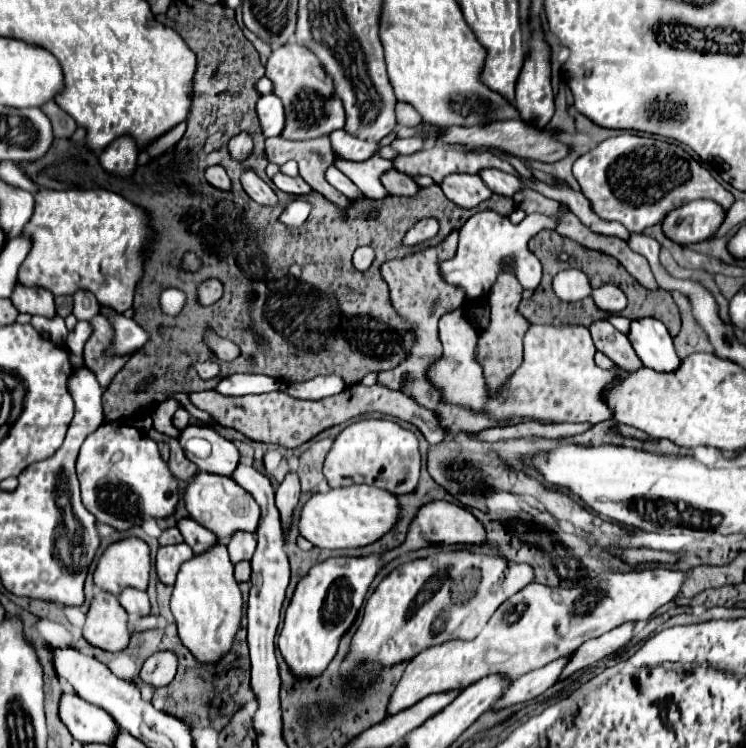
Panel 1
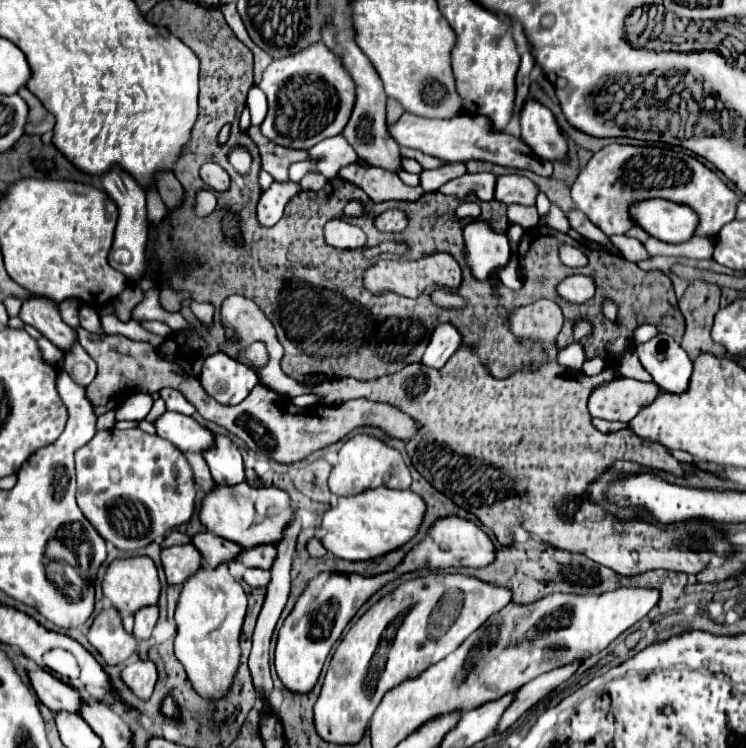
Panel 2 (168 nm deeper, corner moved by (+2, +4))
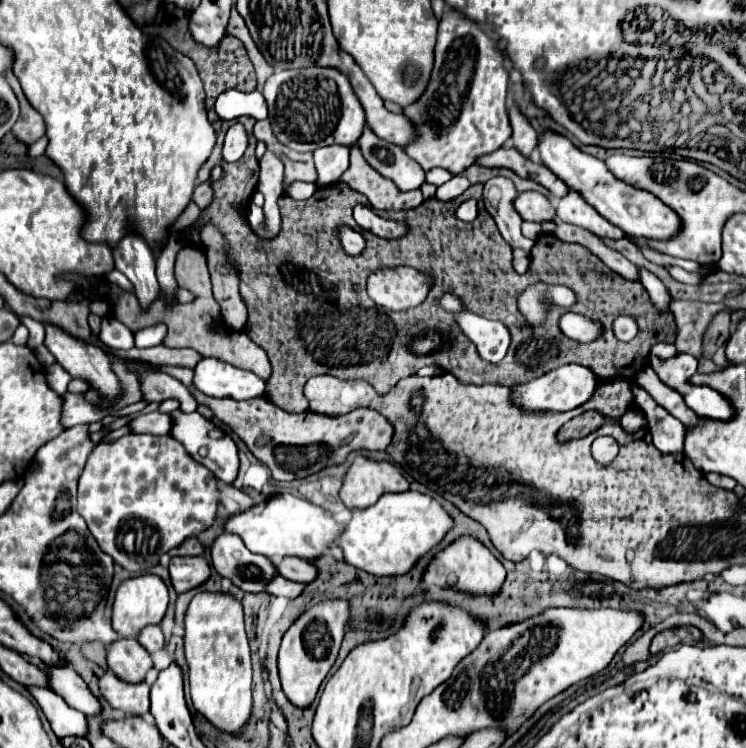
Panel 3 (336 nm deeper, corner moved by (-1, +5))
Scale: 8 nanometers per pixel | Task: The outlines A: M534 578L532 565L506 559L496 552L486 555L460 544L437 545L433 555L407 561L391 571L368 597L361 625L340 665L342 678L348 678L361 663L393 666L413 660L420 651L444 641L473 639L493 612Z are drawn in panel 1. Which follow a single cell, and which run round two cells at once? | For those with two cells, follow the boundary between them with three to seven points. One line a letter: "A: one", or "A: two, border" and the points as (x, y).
A: one

